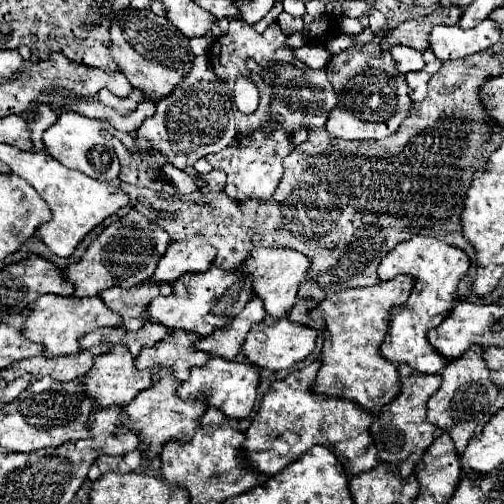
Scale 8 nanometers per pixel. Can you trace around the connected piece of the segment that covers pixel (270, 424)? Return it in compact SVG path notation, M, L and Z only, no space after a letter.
M316 365L294 371L286 379L276 381L264 395L260 411L252 421L250 429L246 431L244 449L252 469L266 475L274 475L278 473L278 469L284 469L284 465L300 459L314 445L330 447L330 451L334 451L338 459L346 461L342 465L352 475L370 471L380 463L378 449L370 435L370 425L374 423L376 415L368 413L354 401L314 393L312 385L316 379L316 371Z

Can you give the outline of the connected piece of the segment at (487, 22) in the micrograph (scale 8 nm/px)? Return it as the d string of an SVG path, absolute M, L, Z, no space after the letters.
M484 19L474 29L462 29L460 25L436 25L430 33L430 47L440 61L450 61L450 59L460 59L460 57L488 49L490 45L500 41L500 33L502 31L498 29L498 25L492 19Z

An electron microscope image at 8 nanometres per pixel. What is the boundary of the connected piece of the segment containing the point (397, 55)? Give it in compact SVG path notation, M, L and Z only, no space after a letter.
M392 47L390 53L392 53L392 57L396 61L396 69L400 73L420 71L424 67L420 51L414 51L414 49L408 49L408 47Z

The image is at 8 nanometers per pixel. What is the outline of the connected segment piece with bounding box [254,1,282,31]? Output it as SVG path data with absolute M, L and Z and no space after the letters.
M276 1L276 3L274 3L274 7L268 11L268 15L266 15L260 23L256 23L256 25L254 25L254 29L256 29L256 31L264 31L270 23L274 23L274 21L278 19L278 15L280 15L280 13L282 13L282 3L278 3L278 1Z

